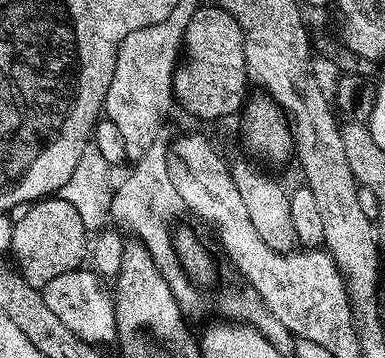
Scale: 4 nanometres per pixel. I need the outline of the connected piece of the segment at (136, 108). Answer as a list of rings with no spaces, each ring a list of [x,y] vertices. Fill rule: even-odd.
[[[171,18],[136,29],[126,36],[116,57],[115,74],[111,88],[107,90],[104,112],[122,134],[125,154],[134,164],[160,138],[162,122],[174,103],[176,58],[182,50],[182,30],[176,21]]]

